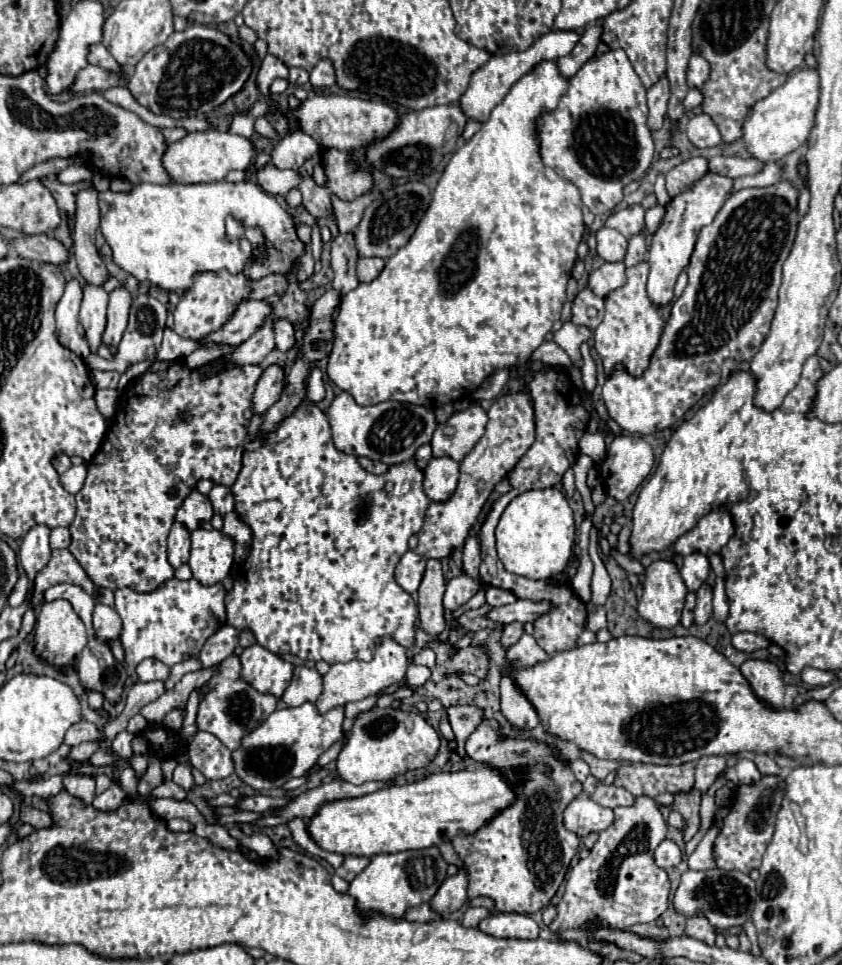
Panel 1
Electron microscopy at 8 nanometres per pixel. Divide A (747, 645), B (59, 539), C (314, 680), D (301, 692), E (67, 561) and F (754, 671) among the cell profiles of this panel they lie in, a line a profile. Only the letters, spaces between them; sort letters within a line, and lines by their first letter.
A
B
C D
E
F

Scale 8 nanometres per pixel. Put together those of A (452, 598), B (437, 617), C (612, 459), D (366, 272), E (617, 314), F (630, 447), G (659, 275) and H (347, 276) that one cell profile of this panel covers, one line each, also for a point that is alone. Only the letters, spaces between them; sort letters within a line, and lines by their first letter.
A
B
C F
D
E
G
H

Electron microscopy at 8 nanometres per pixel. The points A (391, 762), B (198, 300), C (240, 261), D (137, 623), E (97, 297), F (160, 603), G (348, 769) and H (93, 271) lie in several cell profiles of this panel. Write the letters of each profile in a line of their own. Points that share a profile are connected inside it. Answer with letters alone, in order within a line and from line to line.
A G
B
C
D F
E
H

